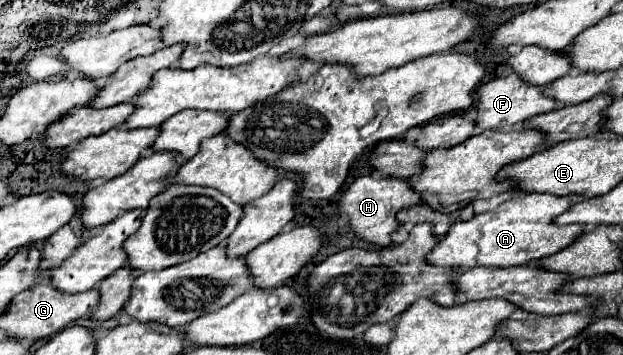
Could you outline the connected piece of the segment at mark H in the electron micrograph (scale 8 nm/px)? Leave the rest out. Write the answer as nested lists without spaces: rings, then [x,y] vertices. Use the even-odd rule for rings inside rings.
[[[364,175],[358,177],[338,199],[338,213],[348,217],[348,225],[350,231],[366,241],[366,243],[376,243],[380,247],[386,247],[392,243],[390,233],[396,231],[400,227],[400,223],[396,221],[396,213],[404,207],[412,207],[412,205],[420,205],[422,199],[416,191],[412,191],[410,181],[404,179],[392,179],[392,177],[378,177],[378,175]]]

